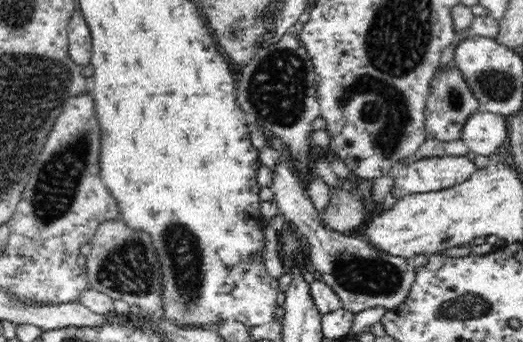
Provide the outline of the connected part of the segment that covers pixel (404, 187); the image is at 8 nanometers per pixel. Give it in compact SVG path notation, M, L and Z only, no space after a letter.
M434 156L420 160L409 160L408 167L395 167L392 193L400 199L412 193L428 193L448 189L470 179L477 170L465 156Z

